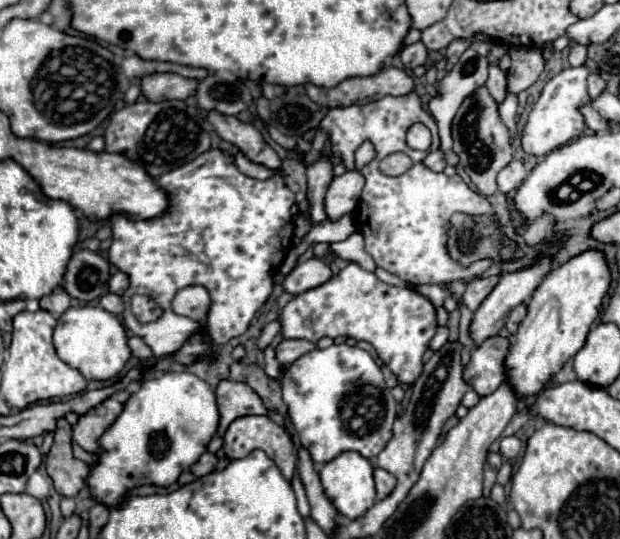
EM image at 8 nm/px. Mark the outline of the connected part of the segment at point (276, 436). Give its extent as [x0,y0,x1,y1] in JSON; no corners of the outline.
[224,414,296,480]

